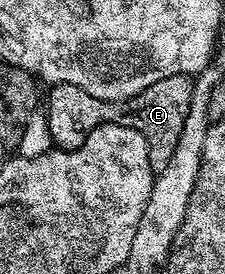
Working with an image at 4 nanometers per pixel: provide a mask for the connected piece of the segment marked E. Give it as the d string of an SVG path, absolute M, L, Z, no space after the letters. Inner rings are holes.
M184 73L171 75L171 79L159 79L159 83L151 83L151 87L126 101L104 101L87 95L87 91L79 87L54 85L48 90L49 106L43 109L43 116L49 125L53 145L58 149L68 150L83 144L86 133L97 125L122 125L139 131L139 135L147 139L150 161L164 162L171 159L171 151L175 151L175 143L179 143L179 131L183 131L183 121L187 119L193 83L194 78Z

